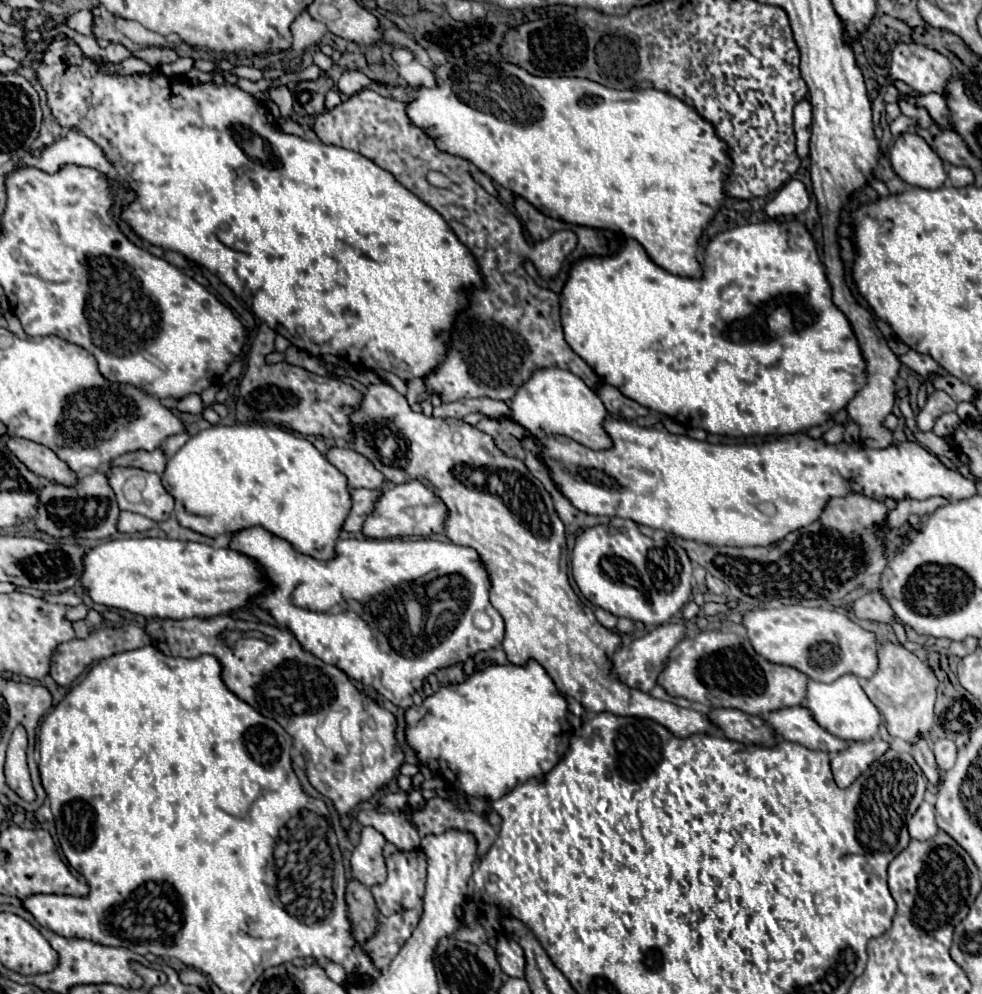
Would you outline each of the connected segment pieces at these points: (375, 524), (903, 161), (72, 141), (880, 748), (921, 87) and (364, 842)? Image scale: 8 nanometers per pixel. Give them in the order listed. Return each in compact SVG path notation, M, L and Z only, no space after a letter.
M412 480L406 484L392 486L376 498L374 510L368 514L362 526L362 534L366 538L406 538L406 536L424 536L426 538L426 536L432 536L444 530L442 524L444 524L446 514L448 512L442 500L436 498L432 490L426 488L422 482Z
M900 134L890 150L894 172L908 184L918 188L940 188L946 170L938 154L918 134Z
M74 130L66 132L60 140L56 140L52 146L48 146L40 154L40 158L26 156L20 166L34 166L48 174L54 174L66 164L94 168L100 174L108 176L108 160L104 158L104 152L90 138L86 138Z
M872 738L868 742L850 742L844 752L832 756L832 774L840 788L850 786L874 760L878 760L890 748L882 738Z
M900 42L892 52L888 82L898 78L920 94L944 92L944 84L952 78L952 64L944 54L932 52L932 48Z
M365 826L361 832L360 844L352 852L352 874L368 888L382 884L386 880L386 866L382 856L384 844L386 840L380 832L376 832L373 827Z

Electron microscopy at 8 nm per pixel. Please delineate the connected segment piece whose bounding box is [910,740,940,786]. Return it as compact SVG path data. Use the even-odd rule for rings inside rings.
M920 740L918 744L910 746L910 752L912 752L914 760L918 762L918 766L922 768L924 776L928 778L928 782L932 786L938 786L940 784L940 768L938 768L936 758L934 758L934 754L930 750L930 744L926 740Z

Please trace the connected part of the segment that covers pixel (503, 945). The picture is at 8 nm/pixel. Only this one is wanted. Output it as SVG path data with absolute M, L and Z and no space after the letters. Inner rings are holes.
M502 936L498 940L496 954L498 954L498 962L502 966L502 972L506 972L512 978L524 978L526 958L524 958L524 950L520 948L520 944L516 940Z

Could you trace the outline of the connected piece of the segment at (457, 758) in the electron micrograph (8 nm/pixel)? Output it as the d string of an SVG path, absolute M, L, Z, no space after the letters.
M530 660L526 668L504 664L486 666L474 672L466 682L458 686L440 688L434 696L424 698L422 708L412 706L406 710L406 740L416 750L422 764L426 764L434 774L446 778L458 792L468 796L486 796L490 800L500 798L524 780L542 776L548 772L560 756L568 750L572 726L566 720L568 708L566 700L556 690L552 678L546 670Z

